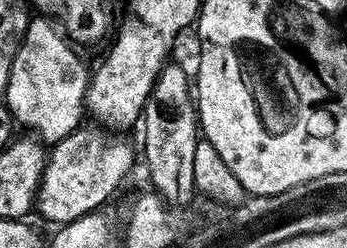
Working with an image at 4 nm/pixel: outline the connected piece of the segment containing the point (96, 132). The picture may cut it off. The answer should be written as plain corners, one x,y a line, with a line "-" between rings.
80,125
75,128
74,131
71,131
69,134
65,136
61,142
54,144
50,148
49,154
46,156
45,162
43,164
43,176
39,181
39,189
37,192
37,211
39,209
40,213
44,215
47,219
52,219
55,222
55,225
62,225
64,223
72,223
75,219
80,219
82,215
87,215
90,211
98,211
104,205
103,202
106,201
107,198
110,197
111,194
114,193
115,190
118,189
119,186
123,183
123,178
126,177
127,174
131,171
131,166
134,165
135,159
137,163
137,151
130,147
129,144
126,143
125,140
122,139
122,134
112,133
110,130
104,129
98,125
90,125
91,127
86,127
86,125

